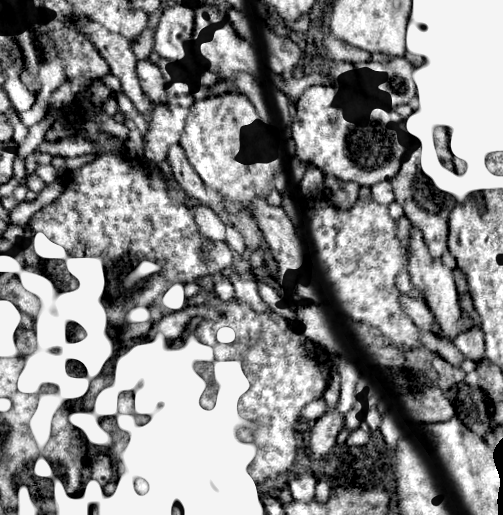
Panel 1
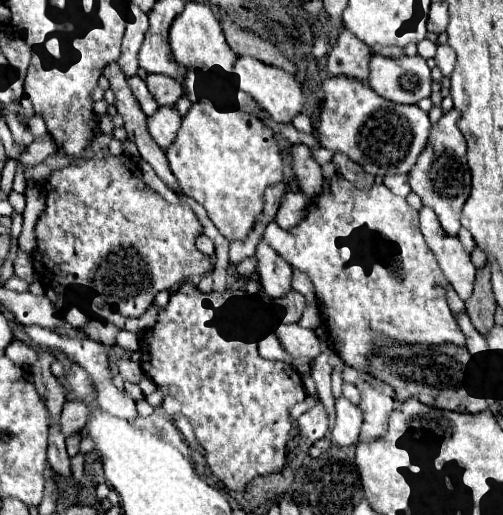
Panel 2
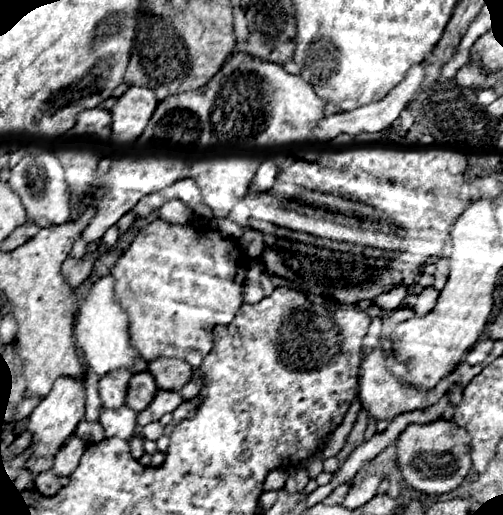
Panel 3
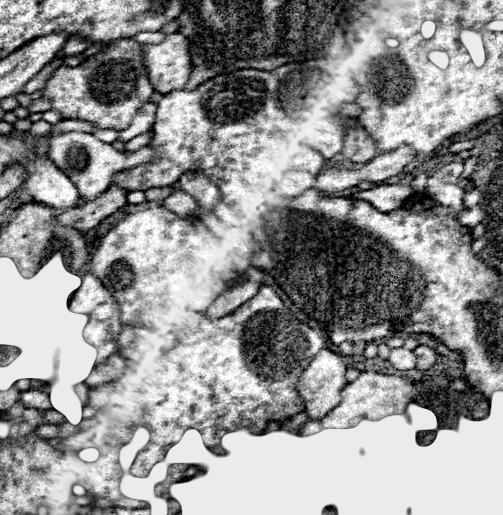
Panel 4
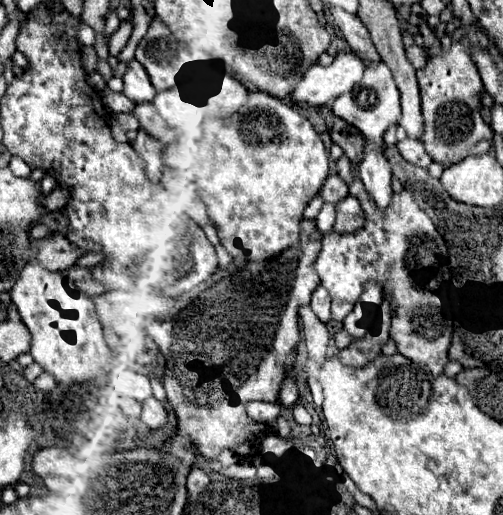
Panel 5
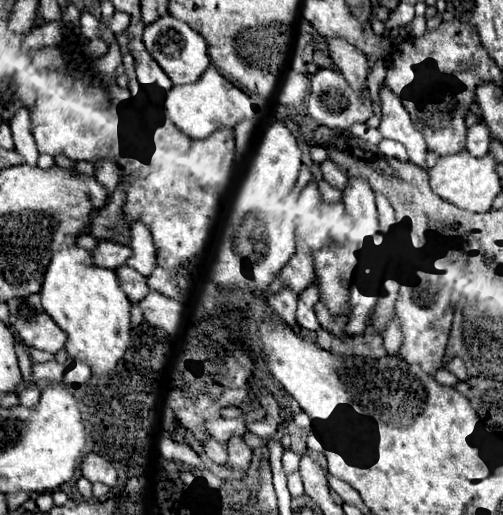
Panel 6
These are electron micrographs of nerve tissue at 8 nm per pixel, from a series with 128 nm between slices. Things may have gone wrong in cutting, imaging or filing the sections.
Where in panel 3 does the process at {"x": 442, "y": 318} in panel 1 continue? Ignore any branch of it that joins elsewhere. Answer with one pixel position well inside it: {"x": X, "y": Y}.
{"x": 130, "y": 114}

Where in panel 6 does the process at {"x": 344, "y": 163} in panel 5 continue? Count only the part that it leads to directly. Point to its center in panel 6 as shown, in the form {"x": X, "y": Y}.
{"x": 332, "y": 172}

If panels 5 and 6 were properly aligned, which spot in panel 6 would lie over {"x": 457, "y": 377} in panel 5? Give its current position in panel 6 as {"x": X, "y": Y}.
{"x": 453, "y": 386}

